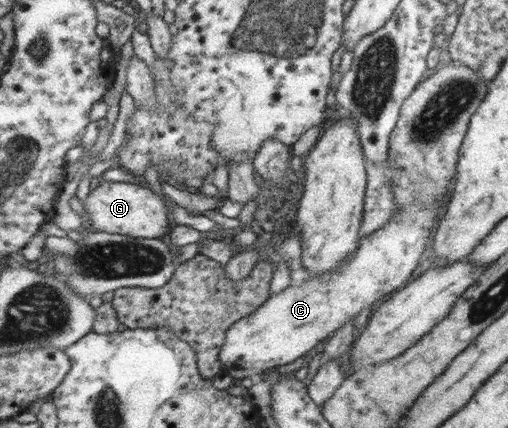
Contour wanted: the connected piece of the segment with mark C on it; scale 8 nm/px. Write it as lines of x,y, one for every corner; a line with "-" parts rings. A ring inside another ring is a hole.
443,59
440,65
434,68
426,77
426,82
418,85
410,98
406,97
406,106
402,106
402,118
398,118
398,130
390,134
390,158
388,163
393,166
393,198
398,205
398,216
394,217
384,229
361,238
356,253
345,264
340,264
338,270
332,273
314,276
299,286
288,286
280,294
272,294
264,301
258,310
234,322
225,332
222,346
219,348
222,373
234,379
246,376
258,377
266,368
288,365
293,360
306,354
312,346
316,346
326,336
331,336
355,316
362,308
372,306
382,296
390,294
392,290
400,288
408,276
414,272
420,250
424,248
426,236
434,224
436,214
444,208
444,192
448,190
448,180
454,176
456,152
460,152
462,138
468,126
470,114
474,114
476,106
481,103
487,93
488,81
470,67
458,61

